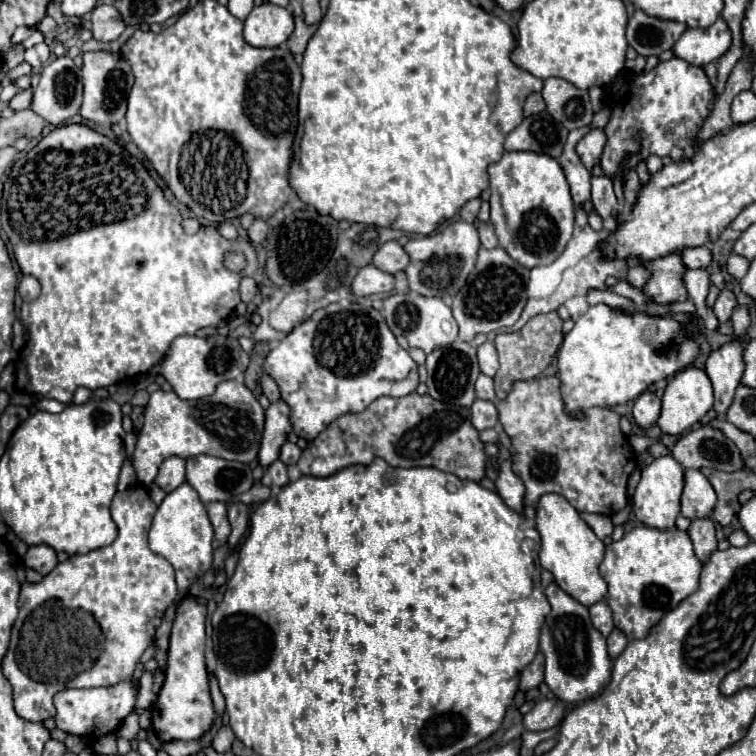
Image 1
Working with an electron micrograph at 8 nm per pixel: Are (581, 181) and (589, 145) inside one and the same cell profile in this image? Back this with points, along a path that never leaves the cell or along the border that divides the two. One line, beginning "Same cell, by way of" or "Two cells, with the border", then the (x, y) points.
Two cells, with the border (590, 129), (575, 145), (575, 151), (583, 165), (591, 172)

